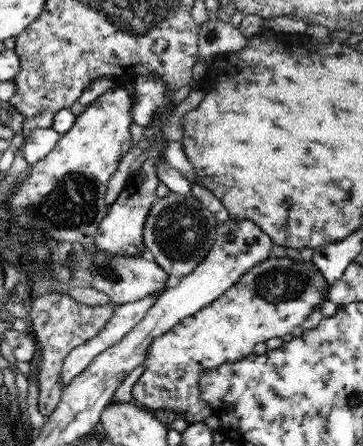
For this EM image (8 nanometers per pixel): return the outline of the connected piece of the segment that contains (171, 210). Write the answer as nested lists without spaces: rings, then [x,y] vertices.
[[[171,191],[166,197],[158,198],[147,213],[142,236],[148,256],[160,264],[168,274],[184,277],[190,275],[208,255],[216,239],[219,222],[195,197],[187,198]]]

